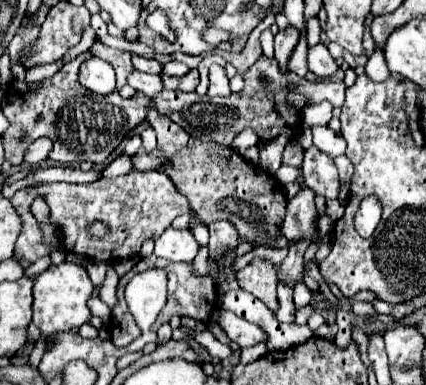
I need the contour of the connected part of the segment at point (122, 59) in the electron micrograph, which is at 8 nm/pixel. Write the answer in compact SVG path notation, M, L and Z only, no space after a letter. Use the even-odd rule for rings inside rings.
M98 40L92 44L90 52L114 66L116 78L118 78L118 88L122 88L126 84L126 78L130 76L130 72L134 72L134 66L130 62L130 54L128 52L122 52L122 50L116 50L116 48L108 48L108 46L104 46Z

